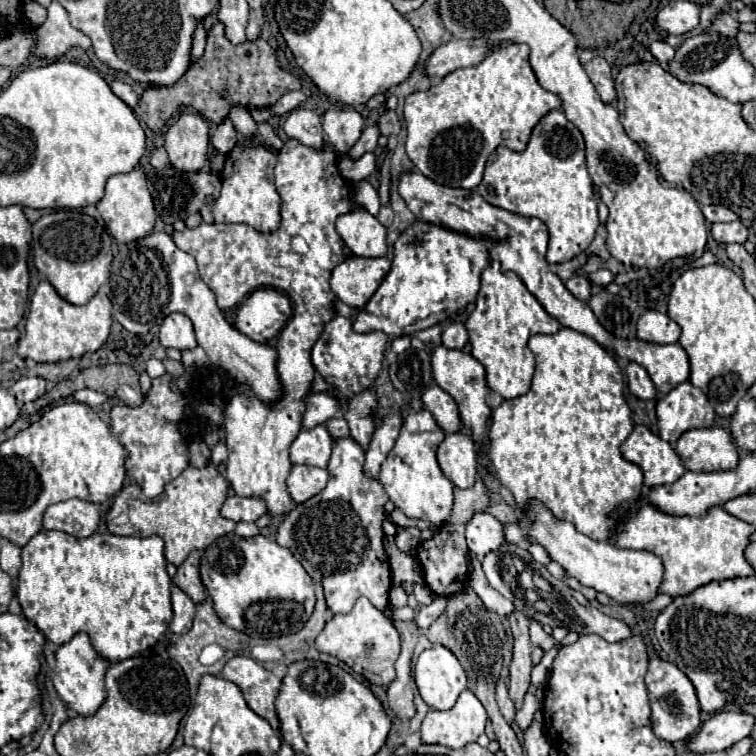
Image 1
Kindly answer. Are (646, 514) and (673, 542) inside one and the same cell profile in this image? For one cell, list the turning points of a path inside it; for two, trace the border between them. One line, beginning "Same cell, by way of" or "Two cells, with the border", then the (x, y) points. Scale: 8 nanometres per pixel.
Same cell, by way of (653, 521), (661, 531)

